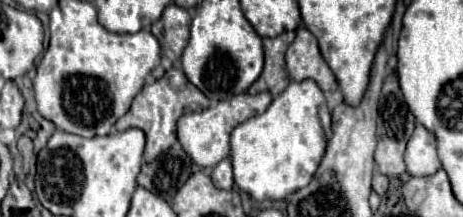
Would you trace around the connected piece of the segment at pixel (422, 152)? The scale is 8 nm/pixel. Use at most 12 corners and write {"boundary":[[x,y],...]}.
{"boundary":[[416,125],[404,159],[414,177],[432,175],[442,167],[436,137]]}

